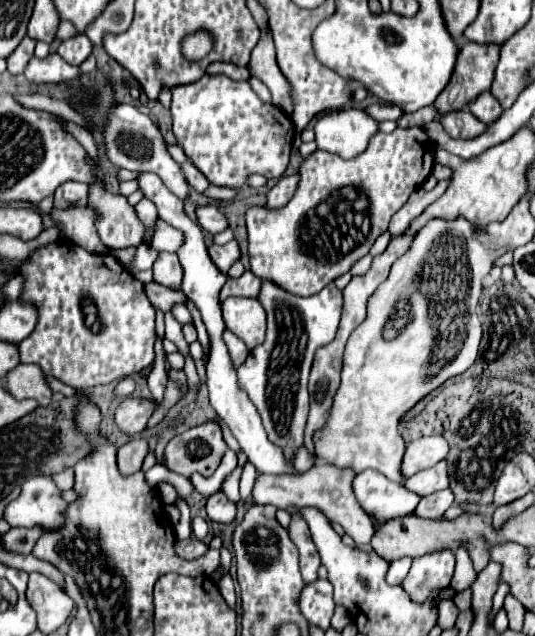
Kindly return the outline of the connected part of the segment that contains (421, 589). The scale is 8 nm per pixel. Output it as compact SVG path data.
M451 550L413 558L413 566L405 576L405 580L401 582L401 586L411 594L415 602L425 602L433 590L449 586L453 568L455 568L455 556Z

